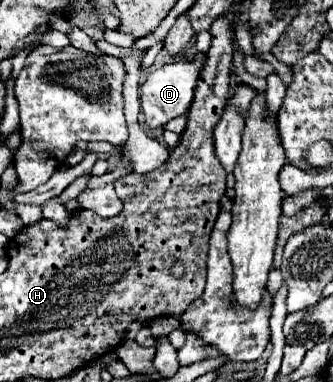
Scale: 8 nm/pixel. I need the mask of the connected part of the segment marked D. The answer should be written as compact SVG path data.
M197 53L191 63L179 61L171 65L163 65L161 69L153 71L147 81L141 85L141 111L143 111L143 121L153 127L153 129L163 129L171 119L183 115L189 111L191 101L193 101L193 91L199 79L199 73L203 69L205 55Z

